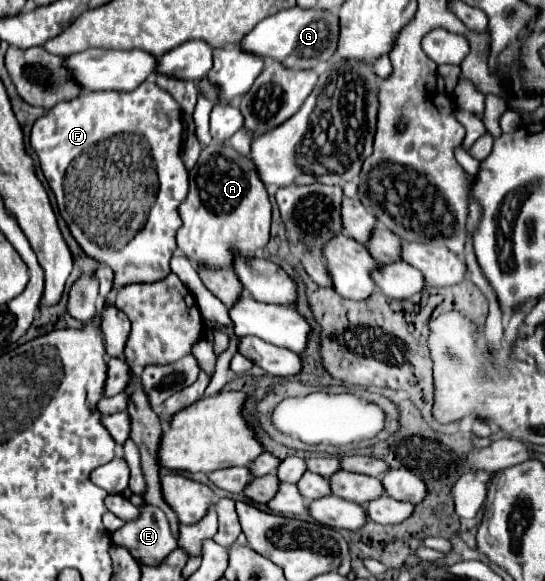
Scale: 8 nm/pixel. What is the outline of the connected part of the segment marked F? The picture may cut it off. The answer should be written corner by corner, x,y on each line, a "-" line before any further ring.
147,78
143,84
139,84
139,88
131,90
131,92
85,92
81,96
77,96
75,100
67,100
63,104
55,104
55,108
51,108
47,114
43,114
41,118
35,120
33,128
31,128
31,148
35,150
35,154
39,156
39,164
41,170
49,182
49,188
55,194
57,200
57,208
61,218
65,220
69,232
73,234
75,242
79,244
79,248
93,260
107,264
113,270
113,290
111,294
115,294
119,288
123,288
123,284
141,284
141,282
155,282
155,280
163,280
163,276
167,276
169,270
169,260
173,250
177,248
175,244
175,234
181,226
181,218
179,218
179,204
185,200
187,190
189,190
189,174
187,168
179,156
181,152
181,140
183,140
183,116
181,116
181,108
179,104
175,104
173,96
159,88
155,84
153,78

